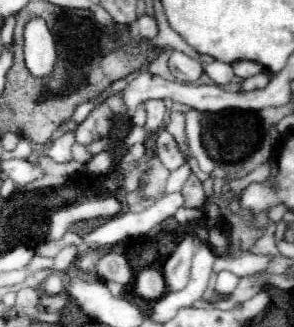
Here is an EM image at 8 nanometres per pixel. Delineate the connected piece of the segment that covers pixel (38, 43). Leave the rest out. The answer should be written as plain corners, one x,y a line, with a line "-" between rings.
32,18
24,30
24,56
28,70
42,78
48,76
56,62
56,46
52,32
42,18

